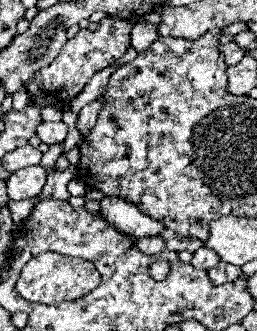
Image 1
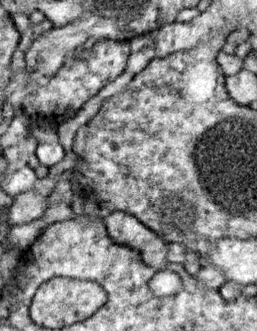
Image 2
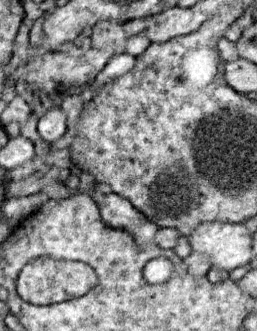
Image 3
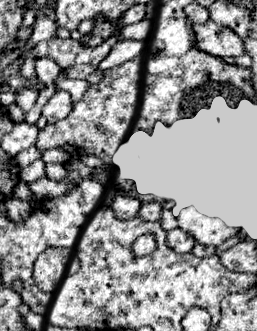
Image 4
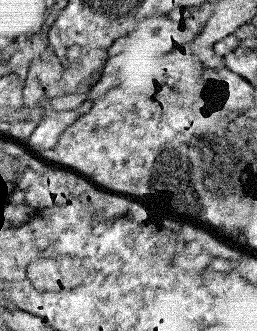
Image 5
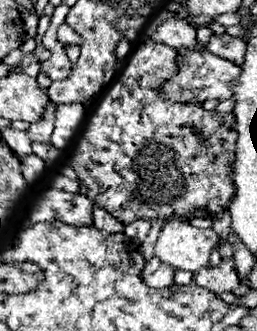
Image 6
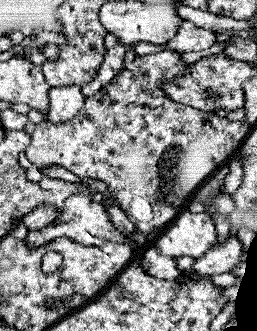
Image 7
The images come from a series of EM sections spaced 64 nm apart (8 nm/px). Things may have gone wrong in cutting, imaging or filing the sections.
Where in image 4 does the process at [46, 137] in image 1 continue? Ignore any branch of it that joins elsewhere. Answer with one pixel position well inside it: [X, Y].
[59, 108]

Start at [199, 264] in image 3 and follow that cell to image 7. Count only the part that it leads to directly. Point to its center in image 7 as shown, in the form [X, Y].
[160, 267]

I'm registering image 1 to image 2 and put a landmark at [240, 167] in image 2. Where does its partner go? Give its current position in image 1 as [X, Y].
[236, 152]

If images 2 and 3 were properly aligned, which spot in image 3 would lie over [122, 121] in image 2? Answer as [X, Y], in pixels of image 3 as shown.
[126, 99]

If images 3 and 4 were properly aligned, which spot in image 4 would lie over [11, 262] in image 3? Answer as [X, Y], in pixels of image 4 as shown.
[25, 250]

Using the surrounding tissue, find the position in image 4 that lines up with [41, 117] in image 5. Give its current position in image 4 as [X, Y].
[54, 87]

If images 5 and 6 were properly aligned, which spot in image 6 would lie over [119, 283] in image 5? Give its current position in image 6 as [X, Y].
[94, 291]

